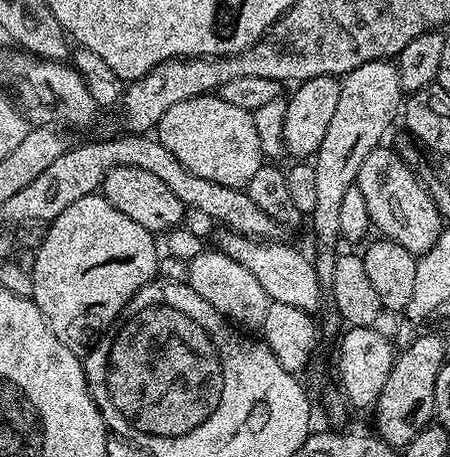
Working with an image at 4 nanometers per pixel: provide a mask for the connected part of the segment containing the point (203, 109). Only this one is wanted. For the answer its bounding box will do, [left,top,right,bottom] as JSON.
[157,95,265,190]

